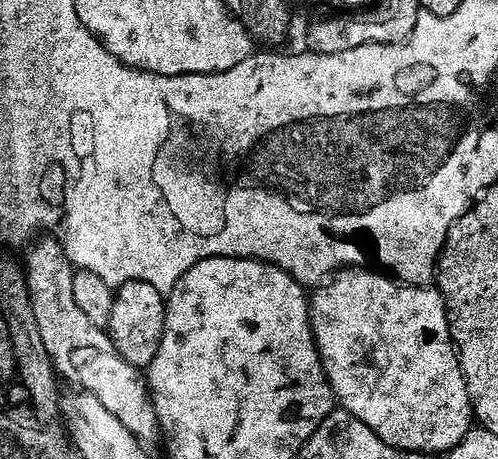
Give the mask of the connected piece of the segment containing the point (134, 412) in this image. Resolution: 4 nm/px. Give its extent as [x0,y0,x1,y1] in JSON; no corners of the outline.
[21,235,159,442]

